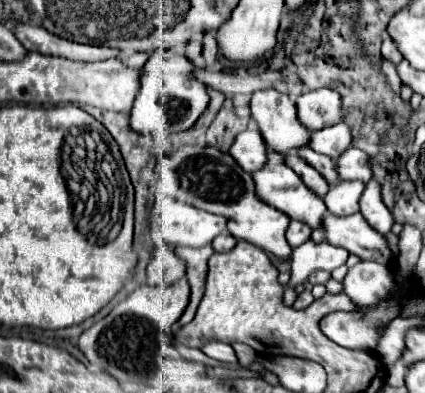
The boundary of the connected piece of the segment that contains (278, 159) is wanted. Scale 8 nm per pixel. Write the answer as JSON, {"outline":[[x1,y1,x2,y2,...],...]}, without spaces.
{"outline":[[270,150,270,162,266,162,266,166,262,170,254,172,254,182,258,184,258,196,264,202,270,202,270,206,278,206,278,210,288,214,292,220,300,220,300,222,308,224,310,228,322,228,322,218,328,212,328,208,324,206,322,198,316,196,302,182,302,178,282,162,282,158,284,158,284,154,274,154]]}

